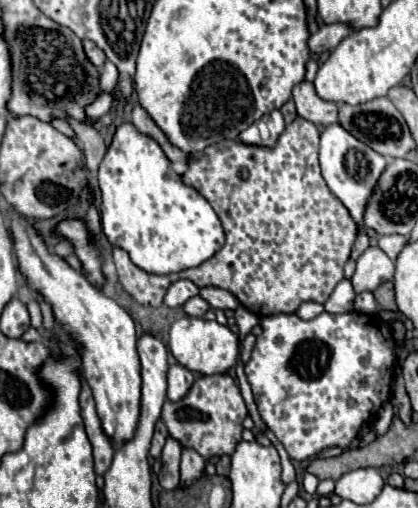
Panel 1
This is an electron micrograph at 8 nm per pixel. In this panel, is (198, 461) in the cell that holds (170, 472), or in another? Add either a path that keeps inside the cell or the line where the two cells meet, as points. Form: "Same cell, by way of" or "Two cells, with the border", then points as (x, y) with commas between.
Two cells, with the border (180, 485), (180, 464), (181, 453), (183, 448)

